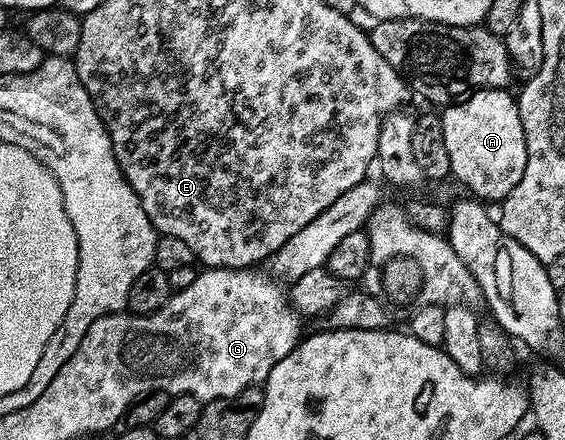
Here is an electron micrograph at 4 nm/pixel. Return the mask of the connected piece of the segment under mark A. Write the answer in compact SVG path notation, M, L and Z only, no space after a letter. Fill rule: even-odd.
M477 88L459 102L447 105L440 116L452 176L460 179L472 191L469 193L481 202L503 202L510 190L522 182L526 170L526 138L520 105L517 97L510 93L503 88Z

